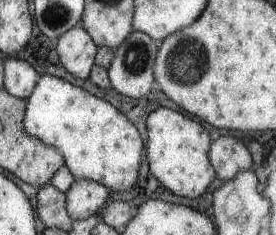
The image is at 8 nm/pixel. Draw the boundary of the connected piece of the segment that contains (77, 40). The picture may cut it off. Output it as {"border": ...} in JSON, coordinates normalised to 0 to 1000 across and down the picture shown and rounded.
{"border":[[[275,106],[217,153],[203,221],[214,264],[254,315],[322,332],[355,200],[315,123],[301,106]]]}

